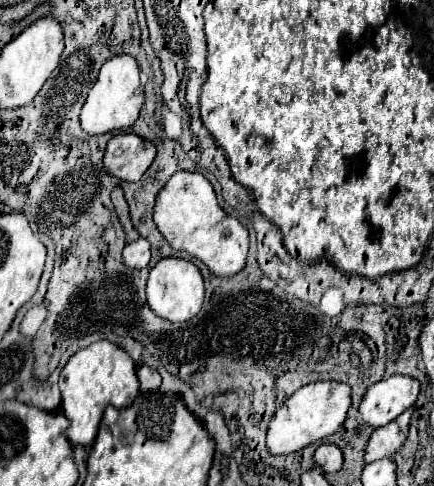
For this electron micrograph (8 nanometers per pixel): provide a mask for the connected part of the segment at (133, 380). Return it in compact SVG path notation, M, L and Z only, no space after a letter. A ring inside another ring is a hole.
M101 340L87 348L81 348L79 352L75 352L69 358L69 362L61 370L59 388L61 388L63 414L71 422L65 436L71 444L89 448L95 442L99 420L103 418L107 404L127 408L133 404L135 396L139 396L137 368L135 368L135 362L131 360L131 356L123 348L119 348L107 340Z

